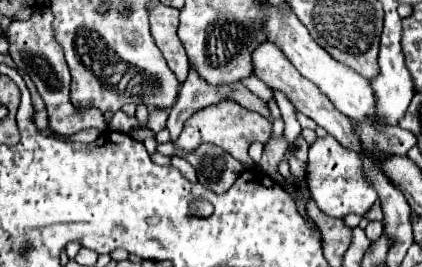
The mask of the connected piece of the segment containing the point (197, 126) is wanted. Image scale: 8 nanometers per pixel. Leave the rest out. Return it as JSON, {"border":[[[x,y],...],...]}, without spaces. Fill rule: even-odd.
{"border":[[[224,100],[220,104],[212,104],[204,110],[198,110],[196,114],[192,114],[188,118],[188,122],[184,124],[184,130],[178,138],[178,146],[184,150],[194,150],[196,146],[200,146],[202,142],[212,142],[212,144],[220,144],[224,150],[228,150],[236,160],[246,164],[247,169],[256,167],[253,160],[248,156],[248,148],[252,142],[268,142],[272,136],[272,122],[266,118],[260,118],[260,114],[244,110],[240,104],[232,102],[232,100]]]}

